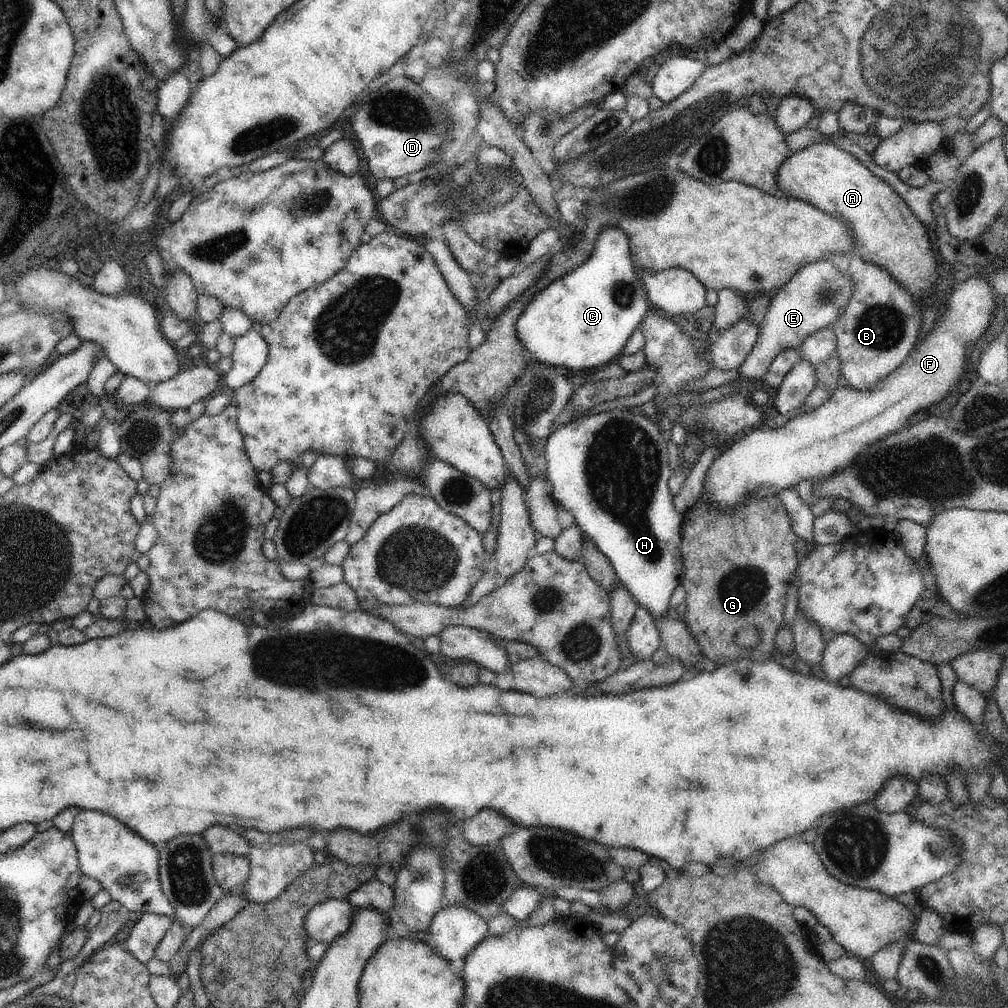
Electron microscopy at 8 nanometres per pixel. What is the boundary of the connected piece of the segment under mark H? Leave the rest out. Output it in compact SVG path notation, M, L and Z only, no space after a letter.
M612 409L592 416L578 417L576 420L564 423L560 428L550 432L545 444L545 458L547 468L545 476L550 484L553 500L560 507L572 512L575 522L585 532L588 538L596 544L602 554L605 554L613 564L617 578L624 588L630 593L640 607L644 607L653 616L654 620L662 619L670 608L671 594L680 583L683 573L683 562L681 557L680 543L683 535L684 516L678 512L672 504L672 497L668 490L668 479L672 474L666 440L662 436L657 421L644 415L644 413L628 409Z

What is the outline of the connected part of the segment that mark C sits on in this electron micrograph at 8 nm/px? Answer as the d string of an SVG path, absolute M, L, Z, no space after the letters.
M608 225L599 232L595 240L591 255L580 266L538 291L519 314L519 320L515 324L516 334L533 361L582 372L596 370L598 366L601 368L610 364L610 360L618 354L622 354L632 332L653 311L646 287L633 266L629 238L624 230L616 225Z

